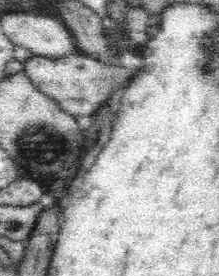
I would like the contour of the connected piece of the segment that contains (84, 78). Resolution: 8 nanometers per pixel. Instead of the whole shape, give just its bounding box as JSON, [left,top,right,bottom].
[24,54,140,116]

